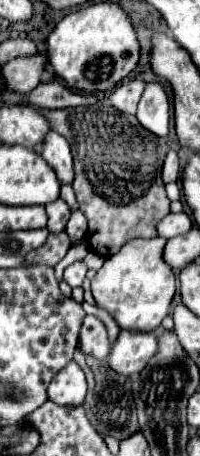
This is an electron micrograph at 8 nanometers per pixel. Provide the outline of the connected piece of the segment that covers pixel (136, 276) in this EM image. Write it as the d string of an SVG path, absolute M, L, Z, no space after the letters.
M131 239L119 253L107 257L103 267L91 281L95 301L105 307L121 329L157 331L161 321L171 313L171 303L177 291L177 279L171 267L163 261L163 245L167 239Z

